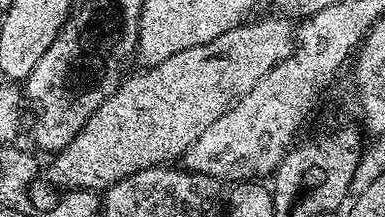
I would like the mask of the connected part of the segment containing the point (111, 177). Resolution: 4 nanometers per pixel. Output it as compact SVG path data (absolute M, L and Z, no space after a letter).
M285 16L277 17L278 18L262 18L259 22L254 22L255 20L247 21L245 24L238 25L236 28L224 32L224 36L216 36L216 40L212 40L208 44L200 44L196 48L184 48L184 52L176 52L172 56L168 56L168 60L162 62L160 67L160 73L162 73L162 75L160 75L159 78L154 75L157 73L150 68L143 69L141 71L143 74L134 74L131 78L129 75L129 77L119 85L118 89L115 90L114 94L108 96L104 104L89 117L80 132L77 133L77 136L53 157L55 159L49 164L47 170L44 170L44 178L47 178L52 185L58 187L56 188L58 190L102 192L112 184L116 184L120 180L124 180L128 176L132 176L141 170L147 170L153 166L177 163L179 159L183 157L183 154L189 146L196 143L200 134L204 132L214 120L225 113L238 98L244 96L272 67L284 61L284 59L293 52L296 43L295 23Z

